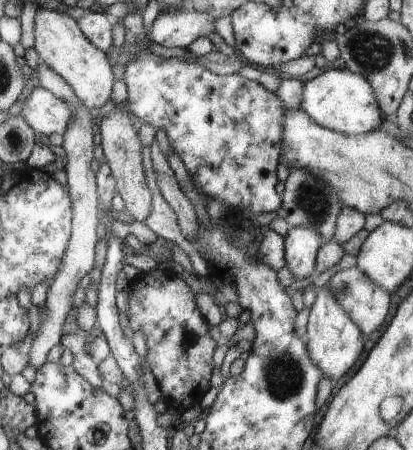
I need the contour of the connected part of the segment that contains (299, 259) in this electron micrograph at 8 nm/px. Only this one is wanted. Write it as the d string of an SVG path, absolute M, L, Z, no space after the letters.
M289 228L284 236L286 267L295 280L308 278L316 272L316 256L326 240L315 228Z

